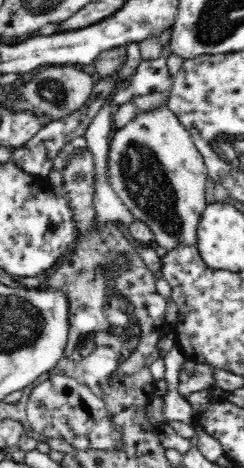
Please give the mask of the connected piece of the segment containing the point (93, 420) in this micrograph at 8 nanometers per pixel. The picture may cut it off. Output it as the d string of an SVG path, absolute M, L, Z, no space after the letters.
M54 375L46 381L40 381L40 385L31 390L27 402L27 420L34 432L51 438L65 439L78 449L102 448L102 450L109 450L114 446L119 446L119 439L122 437L119 437L117 431L113 431L110 418L101 399L98 399L85 385L80 385L76 379L62 375Z

